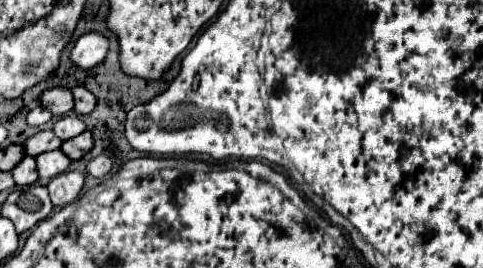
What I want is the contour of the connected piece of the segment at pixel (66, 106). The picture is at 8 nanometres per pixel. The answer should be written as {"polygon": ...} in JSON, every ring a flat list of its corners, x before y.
{"polygon":[[54,87,42,93,42,107,46,107,52,115,62,117,68,115,74,109,74,99,70,89,66,87]]}

